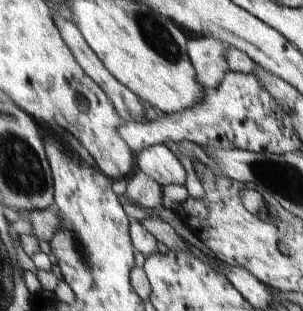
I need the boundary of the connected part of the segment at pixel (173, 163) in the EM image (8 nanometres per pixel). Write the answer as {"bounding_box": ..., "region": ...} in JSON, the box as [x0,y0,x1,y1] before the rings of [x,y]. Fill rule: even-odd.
{"bounding_box":[133,144,185,186],"region":[[[155,144],[155,146],[143,148],[133,158],[135,158],[135,170],[145,172],[161,186],[171,186],[171,184],[183,186],[185,172],[183,172],[179,160],[171,154],[171,150],[165,144]]]}

